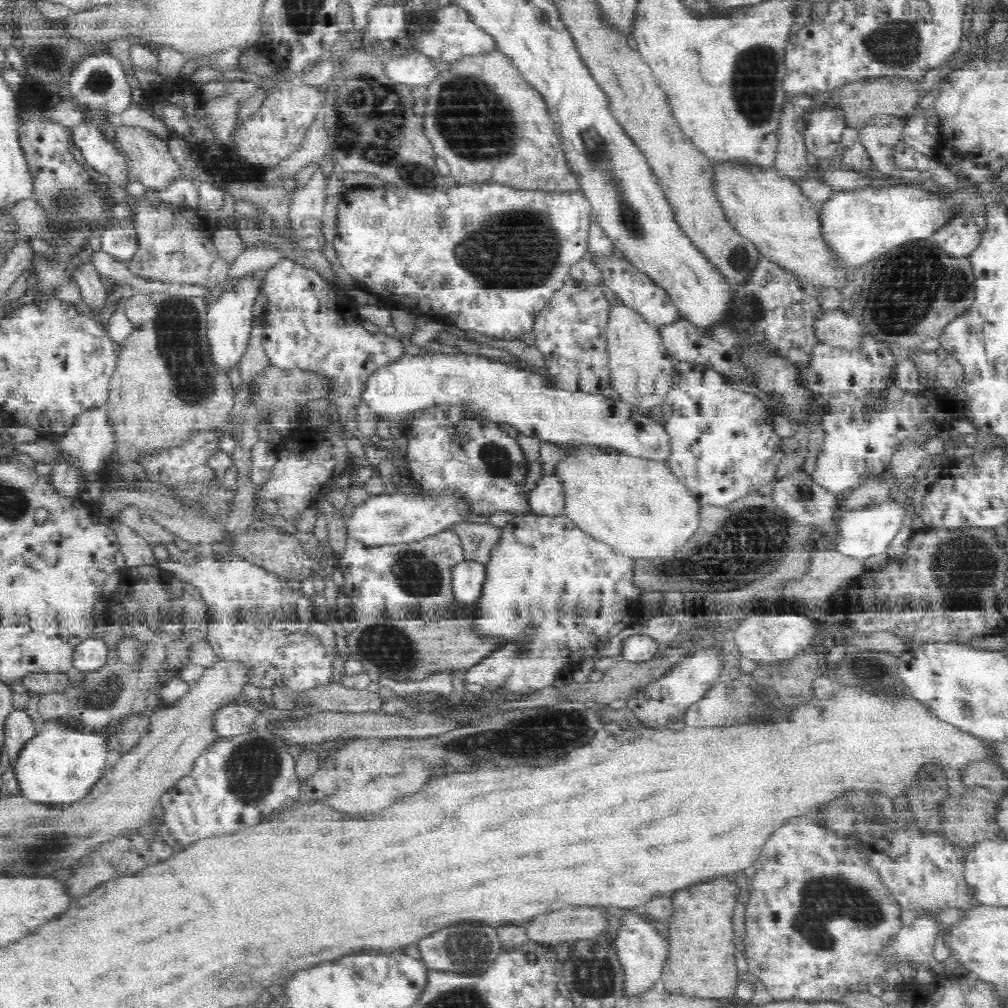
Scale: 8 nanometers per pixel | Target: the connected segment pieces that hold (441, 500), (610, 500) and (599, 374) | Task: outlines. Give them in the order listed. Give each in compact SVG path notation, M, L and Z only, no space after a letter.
M422 488L419 492L392 492L372 495L368 500L353 510L351 517L346 520L345 533L353 534L366 544L396 544L396 542L412 542L422 540L426 536L440 532L456 523L471 520L473 516L471 497L460 488Z
M580 447L577 449L568 448L570 456L560 462L555 468L557 475L560 476L564 485L565 492L565 508L563 513L570 517L584 532L590 534L598 540L604 540L606 544L609 544L618 554L624 554L624 556L630 556L630 558L656 558L656 556L670 556L674 554L674 550L680 549L680 546L684 546L695 535L695 532L700 526L700 511L701 505L699 501L690 496L690 492L687 487L682 484L667 463L661 463L658 461L647 460L641 457L632 457L628 454L612 450L600 450L596 447Z
M568 278L560 290L556 290L544 308L534 318L532 333L534 346L542 352L545 368L540 369L550 387L566 391L596 393L610 387L607 326L612 314L612 305L600 285L581 283Z

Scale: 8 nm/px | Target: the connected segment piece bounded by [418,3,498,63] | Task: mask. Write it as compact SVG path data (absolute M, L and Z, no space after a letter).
M456 3L448 5L437 12L437 25L426 32L418 40L418 48L436 60L452 63L462 57L475 54L488 54L497 50L496 39L480 28L471 17L471 14L460 8Z

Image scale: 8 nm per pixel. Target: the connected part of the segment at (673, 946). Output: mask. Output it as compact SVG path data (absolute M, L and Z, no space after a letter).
M724 876L715 877L671 894L675 915L671 921L669 953L659 976L666 991L687 997L702 997L708 994L710 998L722 1002L735 996L739 983L736 978L739 974L736 969L737 949L734 945L732 915L738 906L740 890L740 886L736 885L732 877Z

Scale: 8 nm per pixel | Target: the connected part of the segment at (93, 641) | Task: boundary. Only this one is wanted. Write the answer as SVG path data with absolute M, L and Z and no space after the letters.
M87 636L76 644L73 654L73 666L81 672L100 669L109 657L110 646L102 638Z

